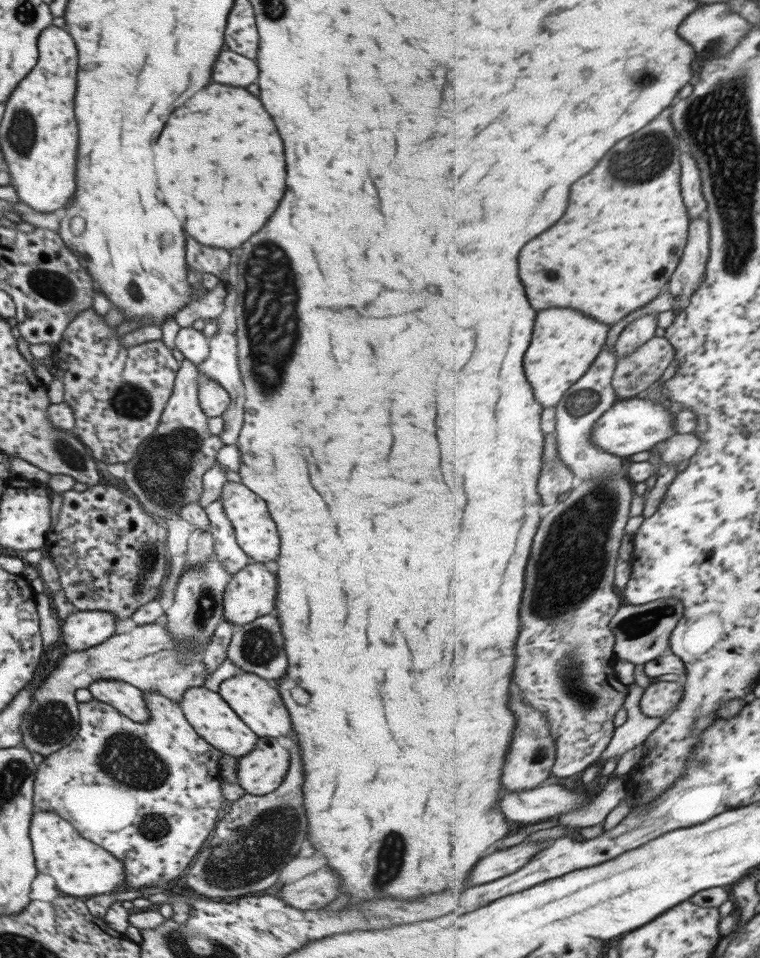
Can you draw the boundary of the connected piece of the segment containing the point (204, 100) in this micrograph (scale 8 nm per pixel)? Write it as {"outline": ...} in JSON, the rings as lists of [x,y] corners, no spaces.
{"outline":[[[209,84],[195,92],[183,106],[167,118],[157,146],[153,146],[153,166],[165,204],[185,226],[185,232],[203,246],[237,248],[255,234],[275,210],[285,190],[283,144],[259,100],[243,88]]]}

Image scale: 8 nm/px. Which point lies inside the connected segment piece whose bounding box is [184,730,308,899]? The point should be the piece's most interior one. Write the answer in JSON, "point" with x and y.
{"point":[258,835]}

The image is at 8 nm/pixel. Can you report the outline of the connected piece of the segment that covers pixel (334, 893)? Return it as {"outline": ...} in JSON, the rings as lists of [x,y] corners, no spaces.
{"outline":[[[327,866],[285,884],[277,897],[296,909],[321,909],[339,896],[340,878]]]}

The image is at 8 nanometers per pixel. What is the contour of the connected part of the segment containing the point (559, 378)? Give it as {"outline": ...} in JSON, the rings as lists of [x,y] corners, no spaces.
{"outline":[[[551,308],[539,312],[535,324],[535,340],[525,356],[526,378],[534,386],[534,393],[543,408],[557,407],[567,391],[578,383],[593,367],[599,352],[607,345],[611,326],[585,316],[573,308]]]}

